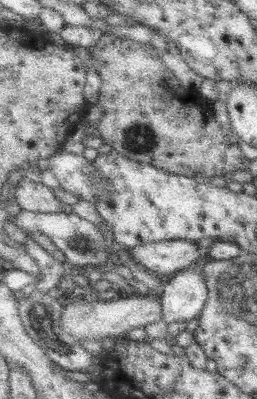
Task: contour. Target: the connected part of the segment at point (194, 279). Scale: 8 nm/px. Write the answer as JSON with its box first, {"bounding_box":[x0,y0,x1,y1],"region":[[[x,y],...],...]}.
{"bounding_box":[162,258,210,323],"region":[[[208,258],[200,259],[192,267],[174,274],[164,286],[162,297],[165,319],[169,323],[200,320],[210,297],[210,288],[206,284],[205,266]]]}

